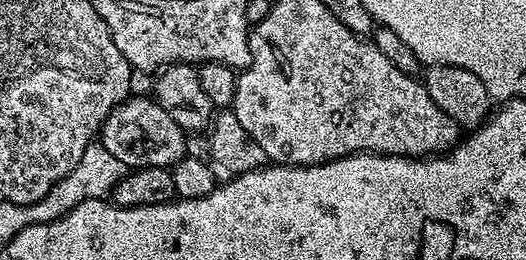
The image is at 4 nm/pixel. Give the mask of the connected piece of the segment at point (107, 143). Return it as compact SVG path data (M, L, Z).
M130 97L116 107L105 118L105 124L99 132L101 146L111 153L126 169L139 167L167 167L186 158L186 132L175 125L169 113L149 97Z

